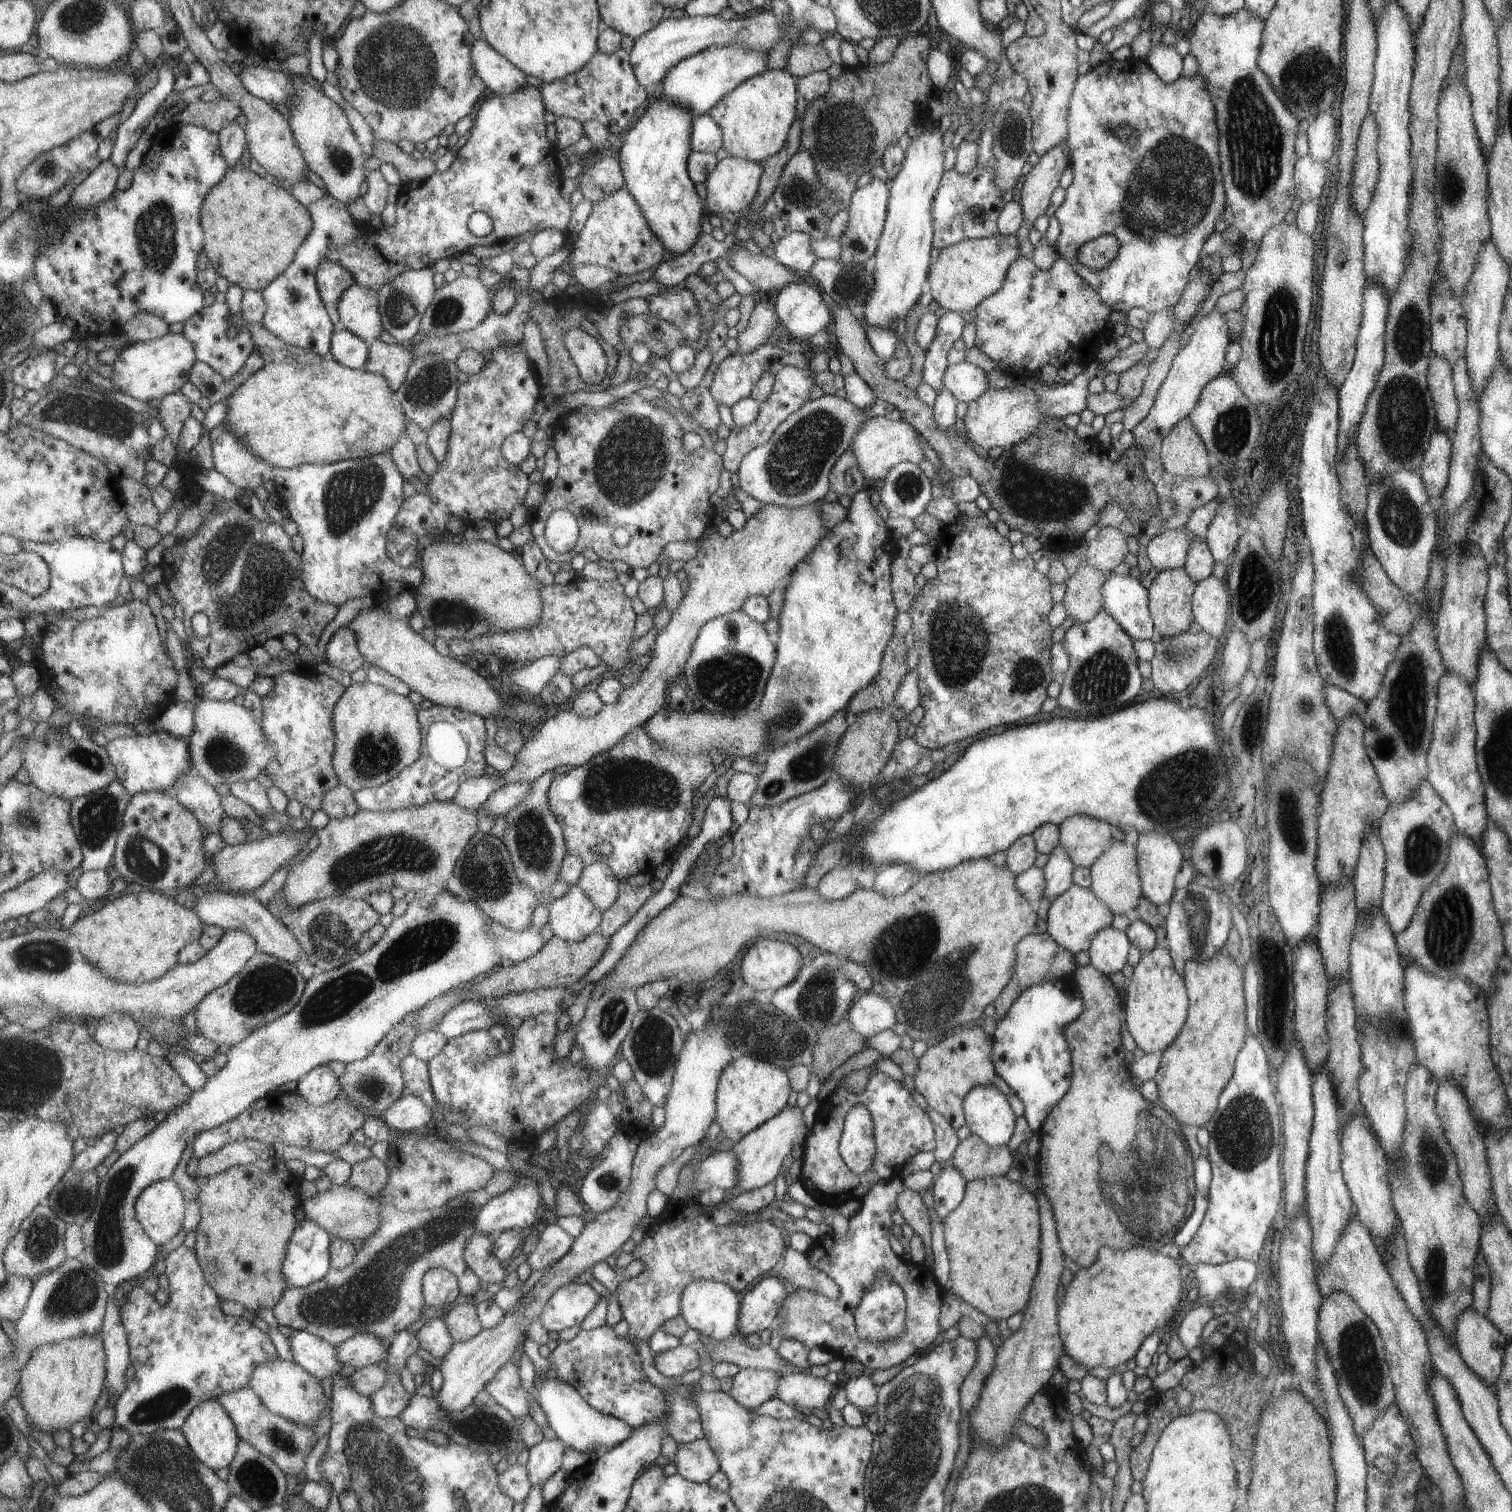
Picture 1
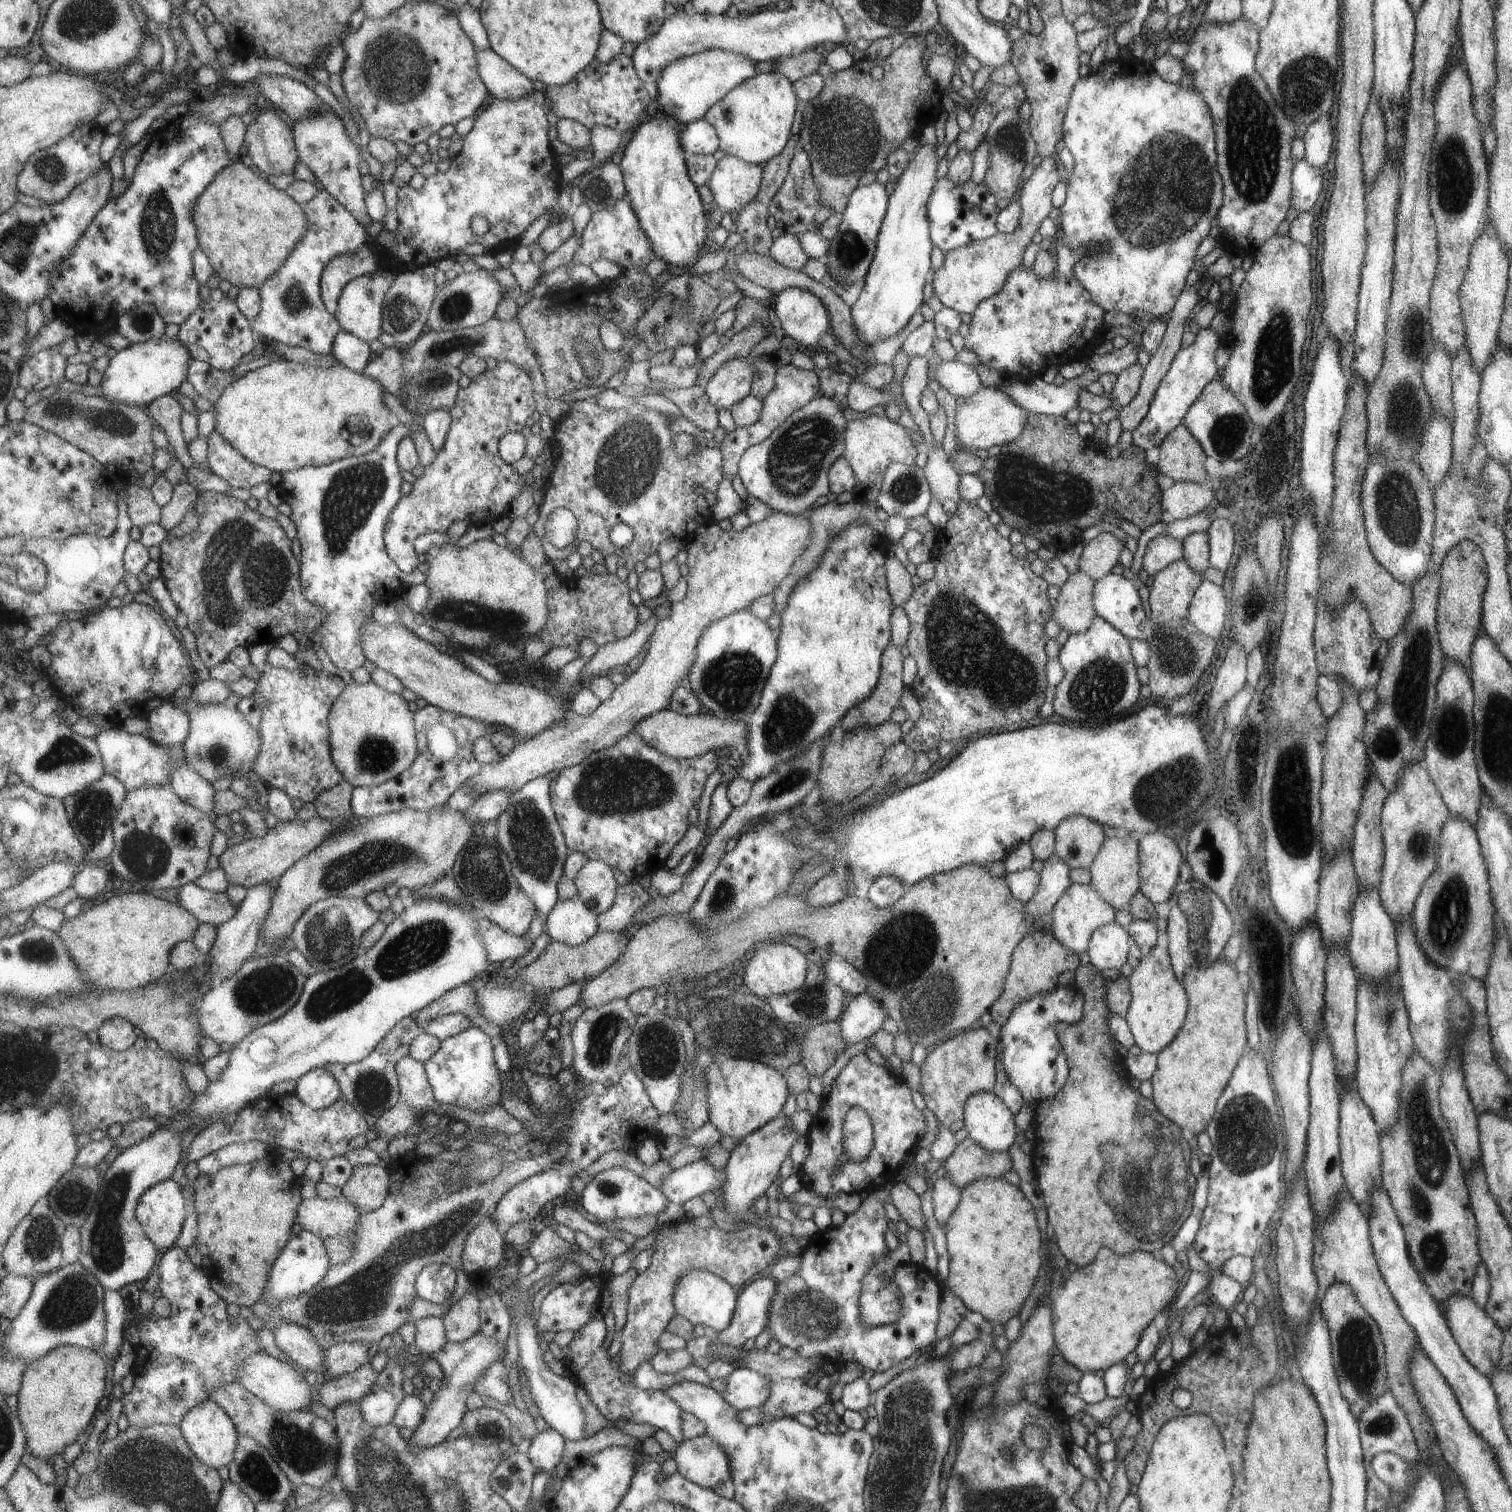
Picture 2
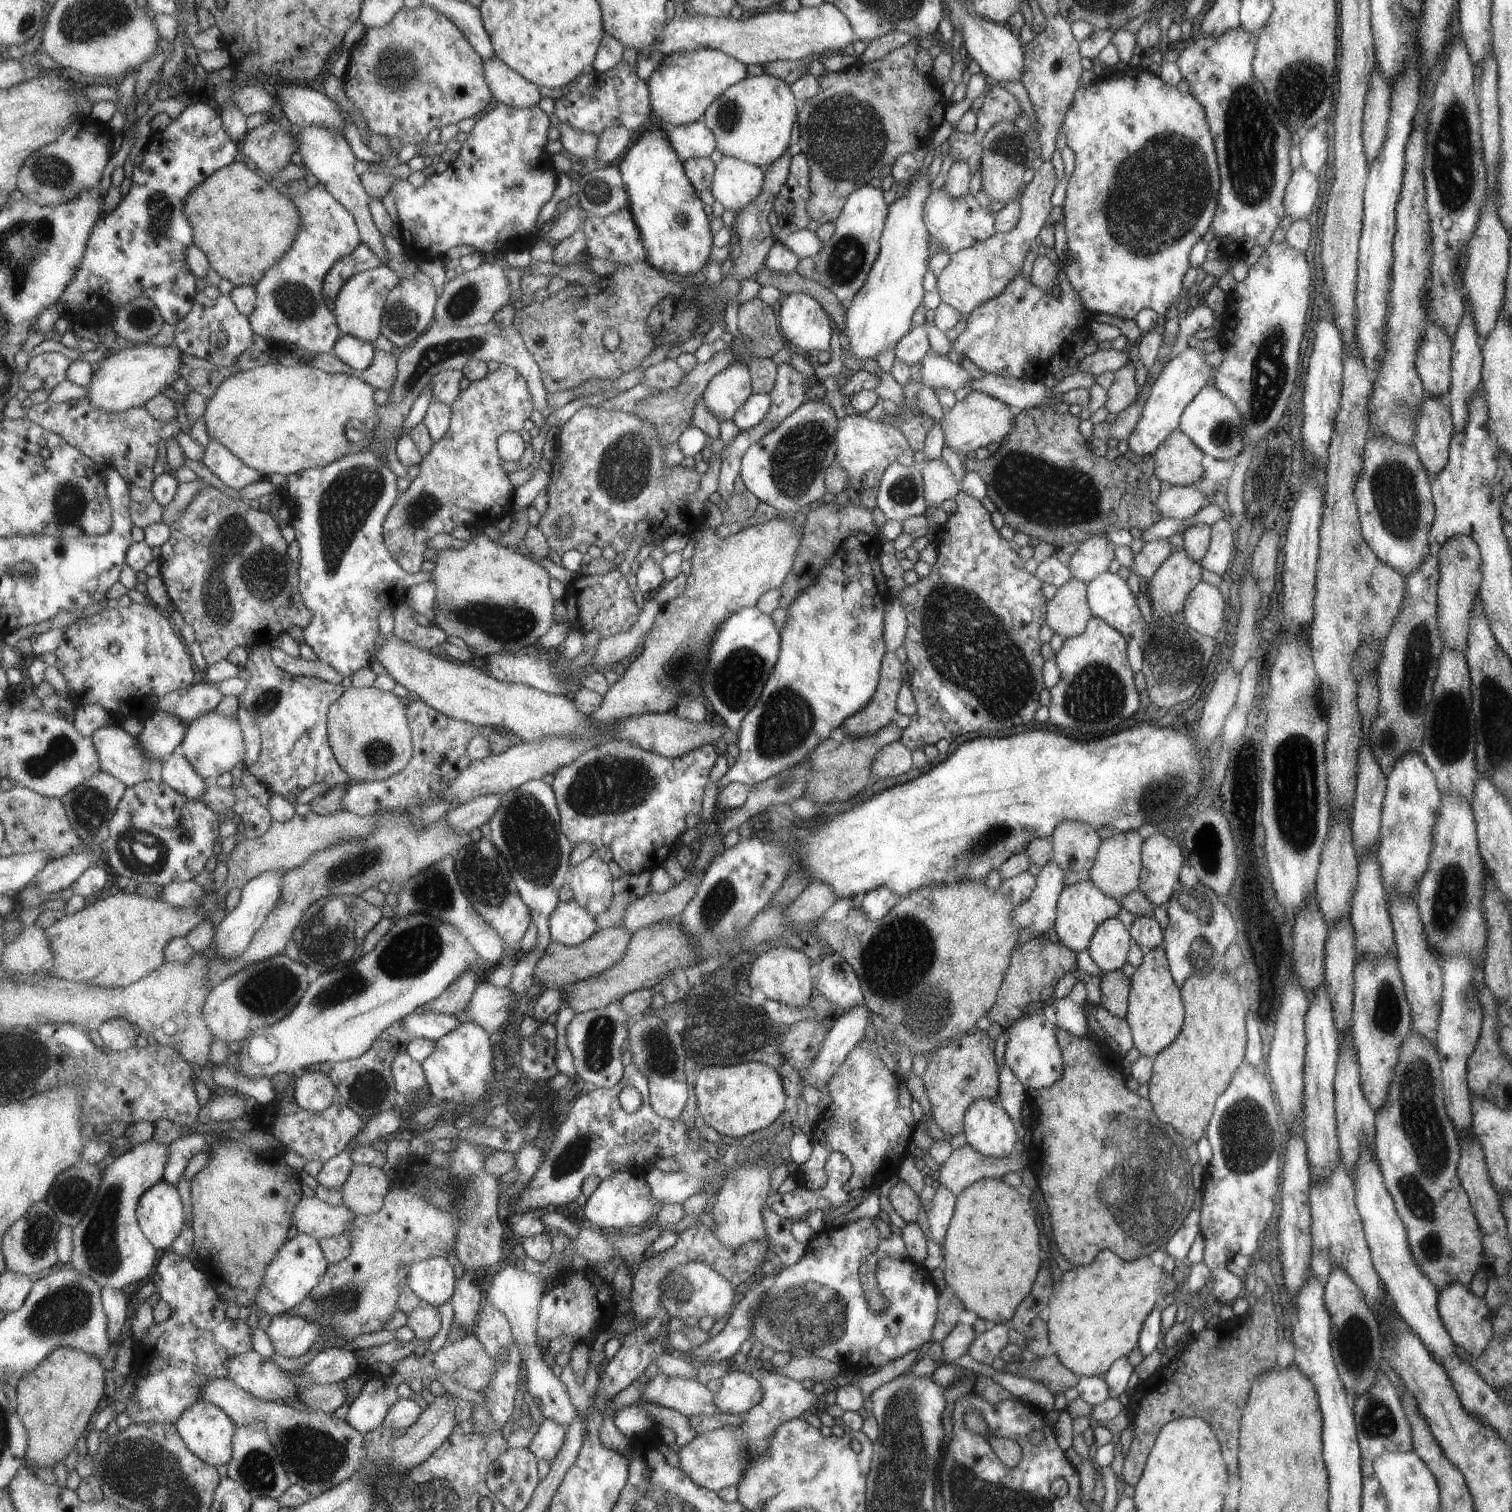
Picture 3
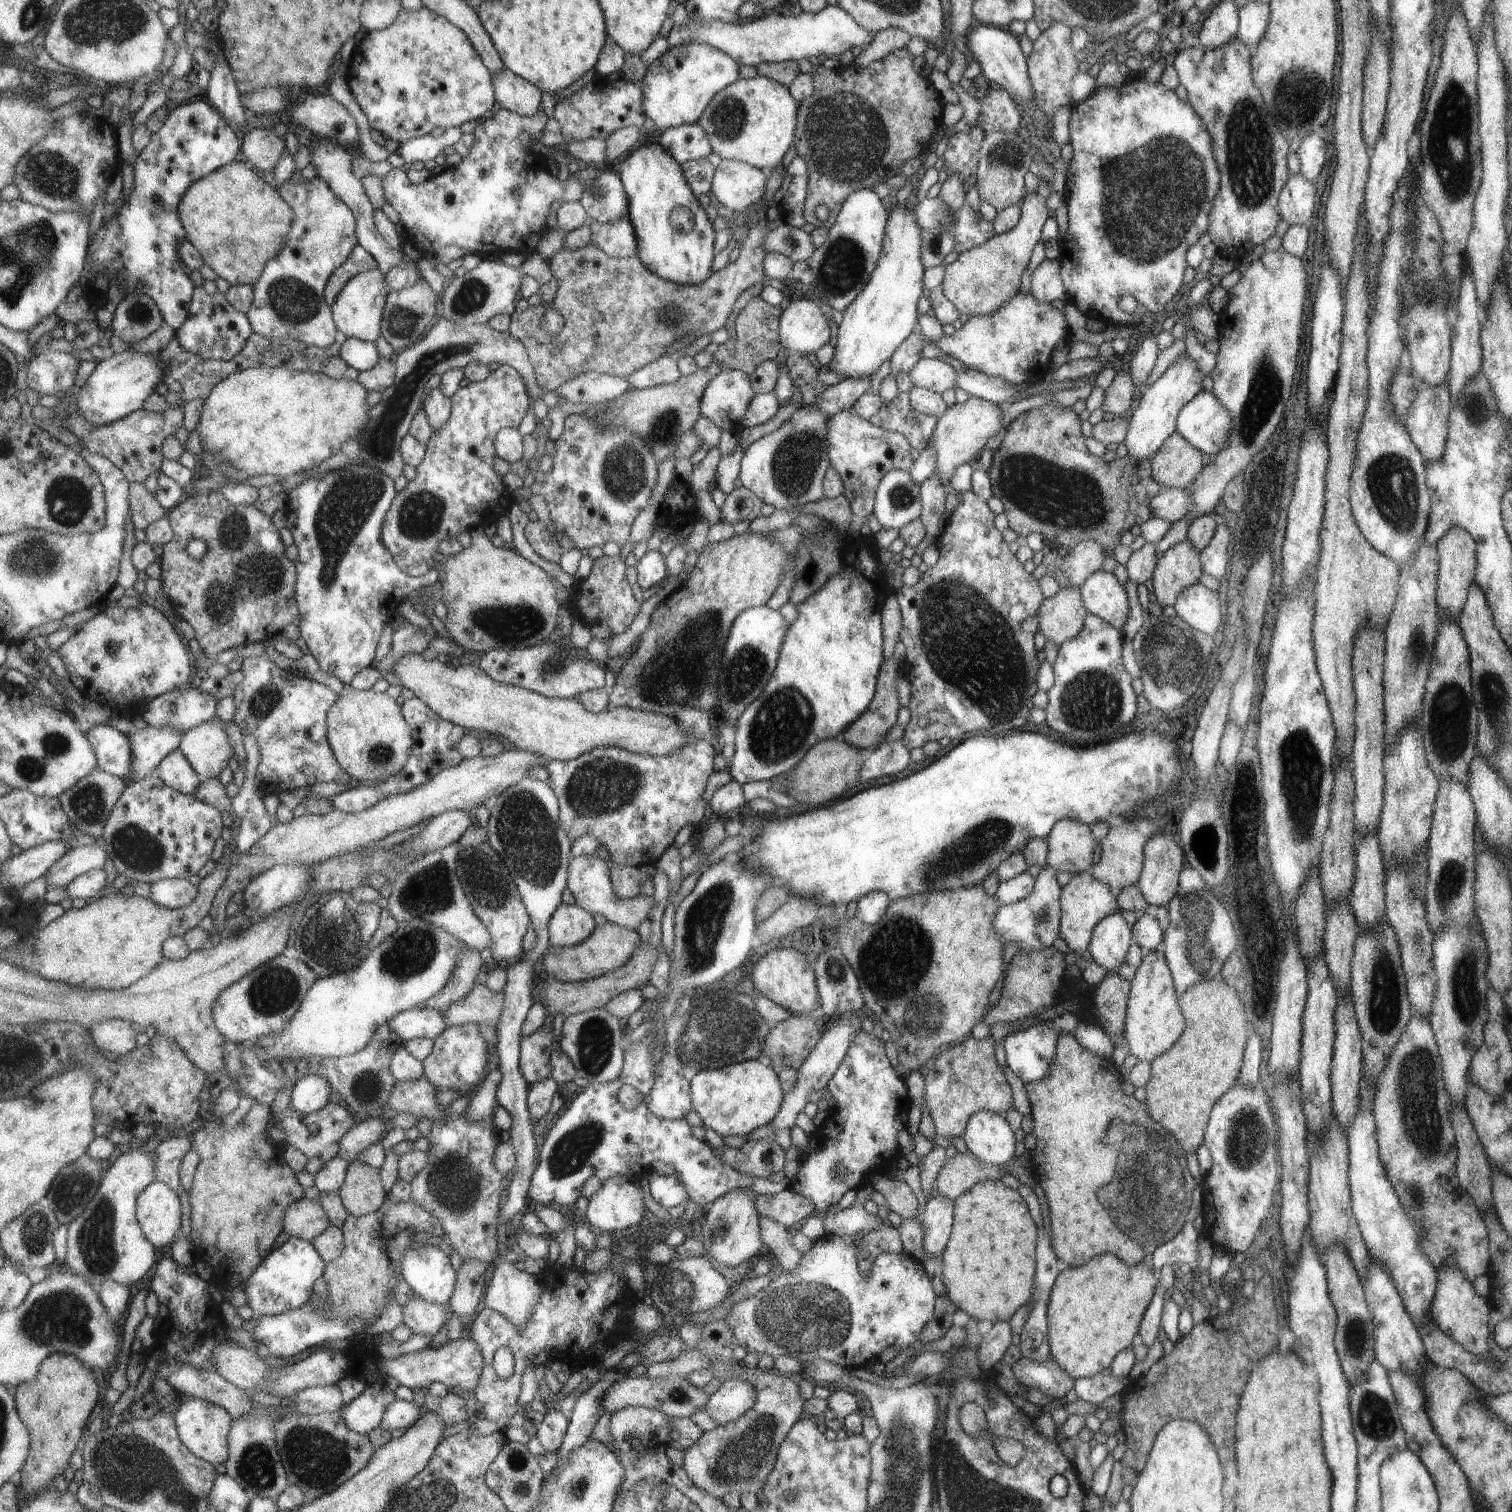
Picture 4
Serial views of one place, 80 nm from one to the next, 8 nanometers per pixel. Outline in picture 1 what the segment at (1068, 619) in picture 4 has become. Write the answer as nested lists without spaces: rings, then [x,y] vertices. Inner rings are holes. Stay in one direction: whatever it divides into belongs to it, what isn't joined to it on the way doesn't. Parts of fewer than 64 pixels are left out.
[[[1081,562],[1064,582],[1066,587],[1061,603],[1065,616],[1071,617],[1073,622],[1093,618],[1102,608],[1100,588],[1107,576],[1108,574],[1098,573],[1097,569]]]

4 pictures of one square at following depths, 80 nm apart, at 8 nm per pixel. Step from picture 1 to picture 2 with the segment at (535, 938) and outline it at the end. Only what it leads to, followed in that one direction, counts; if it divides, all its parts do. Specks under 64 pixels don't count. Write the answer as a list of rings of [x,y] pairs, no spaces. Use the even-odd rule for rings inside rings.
[[[481,916],[478,931],[484,940],[491,962],[503,962],[507,958],[516,961],[525,956],[534,945],[534,941],[526,935],[511,934],[487,917]]]

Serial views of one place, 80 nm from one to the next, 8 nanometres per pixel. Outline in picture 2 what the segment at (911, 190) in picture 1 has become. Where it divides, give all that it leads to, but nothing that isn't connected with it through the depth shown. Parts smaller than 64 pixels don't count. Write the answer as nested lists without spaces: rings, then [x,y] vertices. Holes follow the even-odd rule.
[[[919,145],[919,148],[910,155],[905,170],[894,180],[896,185],[889,195],[888,211],[885,212],[884,222],[881,223],[871,266],[868,267],[868,272],[864,276],[864,287],[856,302],[850,307],[854,329],[858,332],[861,342],[869,347],[876,338],[891,336],[901,330],[921,302],[921,288],[926,283],[925,272],[929,270],[929,252],[931,252],[930,228],[927,228],[927,196],[931,196],[931,190],[935,190],[933,186],[936,184],[935,168],[937,168],[937,158],[935,158],[933,147],[931,145]]]

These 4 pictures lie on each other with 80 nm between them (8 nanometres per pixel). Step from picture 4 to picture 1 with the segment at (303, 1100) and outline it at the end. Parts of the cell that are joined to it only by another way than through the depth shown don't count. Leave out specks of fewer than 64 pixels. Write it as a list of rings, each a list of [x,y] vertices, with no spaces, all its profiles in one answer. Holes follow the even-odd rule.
[[[325,1063],[317,1065],[297,1082],[296,1092],[312,1103],[321,1104],[334,1100],[341,1090],[342,1086],[335,1069],[330,1063]]]

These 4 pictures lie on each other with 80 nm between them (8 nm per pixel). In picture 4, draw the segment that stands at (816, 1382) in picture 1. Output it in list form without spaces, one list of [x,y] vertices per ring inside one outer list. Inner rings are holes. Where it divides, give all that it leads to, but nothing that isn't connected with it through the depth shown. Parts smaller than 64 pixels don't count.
[[[773,1369],[757,1373],[753,1388],[756,1400],[753,1407],[739,1416],[735,1422],[703,1431],[701,1438],[684,1451],[683,1470],[701,1493],[709,1497],[723,1498],[727,1492],[756,1494],[764,1486],[764,1480],[773,1468],[776,1452],[793,1423],[804,1416],[797,1380],[781,1375]]]

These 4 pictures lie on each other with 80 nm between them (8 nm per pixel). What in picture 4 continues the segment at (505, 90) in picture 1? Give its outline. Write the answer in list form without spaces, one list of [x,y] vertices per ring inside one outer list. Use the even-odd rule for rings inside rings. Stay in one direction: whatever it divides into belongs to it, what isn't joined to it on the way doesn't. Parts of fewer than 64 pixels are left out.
[[[503,69],[501,72],[492,73],[492,81],[496,88],[498,107],[527,118],[541,112],[542,90],[526,78],[512,70]]]

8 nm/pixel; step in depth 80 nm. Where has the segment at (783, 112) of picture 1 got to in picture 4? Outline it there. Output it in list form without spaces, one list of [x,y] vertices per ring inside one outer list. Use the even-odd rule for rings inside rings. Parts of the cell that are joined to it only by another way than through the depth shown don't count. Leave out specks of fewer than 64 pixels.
[[[756,75],[754,78],[741,79],[728,84],[723,91],[709,102],[703,115],[696,121],[705,132],[710,148],[721,159],[737,160],[752,165],[754,168],[772,171],[779,166],[791,142],[793,142],[793,128],[795,128],[796,100],[784,85],[775,80]]]

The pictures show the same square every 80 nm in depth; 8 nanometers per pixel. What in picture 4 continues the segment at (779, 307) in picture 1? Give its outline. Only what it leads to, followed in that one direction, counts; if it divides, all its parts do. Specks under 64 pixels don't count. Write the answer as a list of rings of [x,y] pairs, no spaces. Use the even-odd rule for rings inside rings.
[[[811,299],[791,301],[779,320],[779,340],[791,354],[815,353],[829,340],[827,318]]]

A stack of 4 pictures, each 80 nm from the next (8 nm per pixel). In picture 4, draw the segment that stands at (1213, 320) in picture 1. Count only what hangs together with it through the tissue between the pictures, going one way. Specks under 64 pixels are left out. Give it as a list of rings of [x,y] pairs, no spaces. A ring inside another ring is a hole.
[[[1187,358],[1173,362],[1153,384],[1142,391],[1139,404],[1127,422],[1127,433],[1123,444],[1127,448],[1127,456],[1135,460],[1151,459],[1165,442],[1176,432],[1176,419],[1180,412],[1194,399],[1204,384],[1196,366]]]

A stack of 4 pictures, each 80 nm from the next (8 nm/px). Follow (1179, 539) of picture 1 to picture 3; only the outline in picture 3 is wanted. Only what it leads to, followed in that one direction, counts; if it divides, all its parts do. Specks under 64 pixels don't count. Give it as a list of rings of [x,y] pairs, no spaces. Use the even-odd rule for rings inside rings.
[[[1167,539],[1145,542],[1140,552],[1134,555],[1132,564],[1128,568],[1131,574],[1134,573],[1133,575],[1136,576],[1135,581],[1140,577],[1148,581],[1173,549]]]

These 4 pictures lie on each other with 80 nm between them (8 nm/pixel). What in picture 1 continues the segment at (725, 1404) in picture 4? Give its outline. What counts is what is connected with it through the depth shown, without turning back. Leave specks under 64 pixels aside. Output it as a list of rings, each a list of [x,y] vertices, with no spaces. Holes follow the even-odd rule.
[[[743,1367],[739,1369],[737,1374],[734,1374],[731,1382],[731,1386],[728,1390],[728,1395],[733,1397],[739,1404],[748,1409],[756,1409],[759,1405],[762,1405],[767,1399],[771,1399],[776,1396],[779,1380],[781,1376],[777,1371],[771,1369],[756,1369]]]

